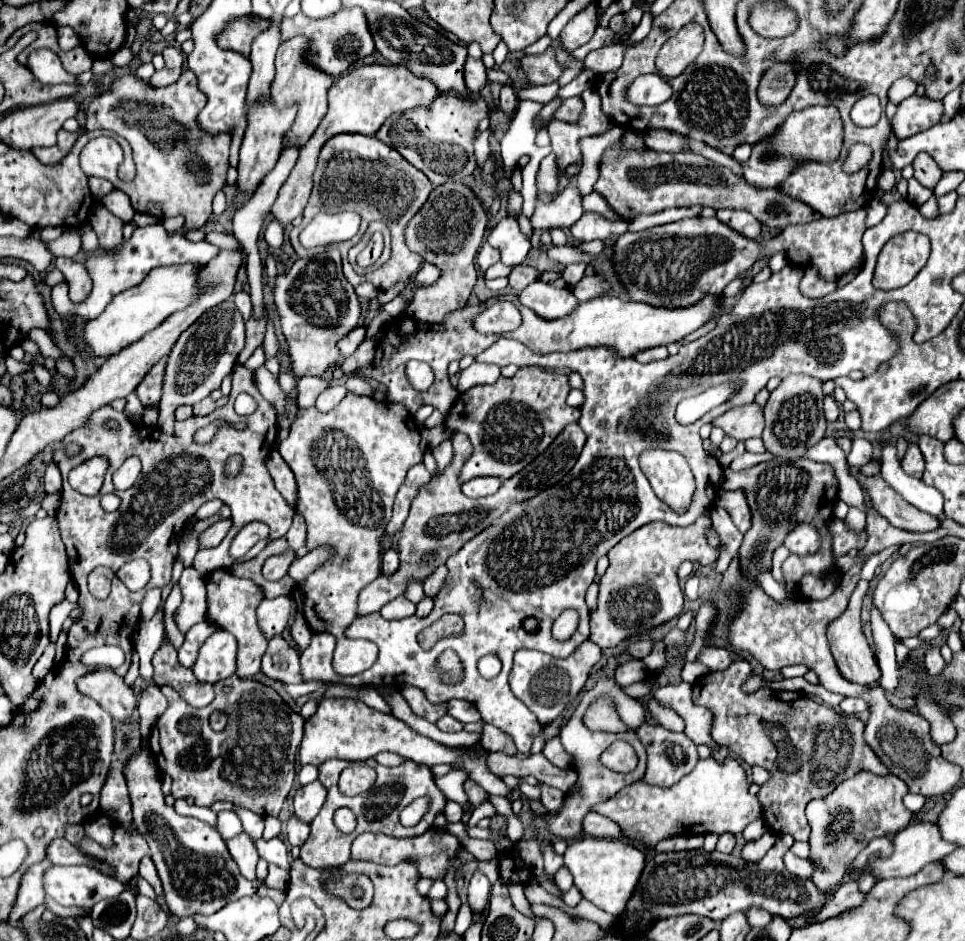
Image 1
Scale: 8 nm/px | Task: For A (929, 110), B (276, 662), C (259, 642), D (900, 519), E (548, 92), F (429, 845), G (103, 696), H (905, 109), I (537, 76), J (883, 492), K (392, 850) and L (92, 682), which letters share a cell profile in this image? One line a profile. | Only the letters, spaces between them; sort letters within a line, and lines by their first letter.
A H
B
C
D J
E
F K
G L
I

